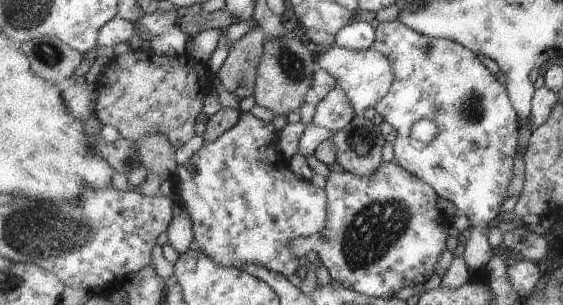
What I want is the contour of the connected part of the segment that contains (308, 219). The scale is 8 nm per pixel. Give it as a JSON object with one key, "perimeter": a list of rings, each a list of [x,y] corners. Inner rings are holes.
{"perimeter":[[[244,111],[241,114],[240,123],[235,128],[232,128],[229,132],[226,132],[221,138],[218,138],[218,140],[216,140],[214,143],[204,141],[202,148],[200,148],[200,150],[198,150],[197,152],[195,152],[192,155],[189,162],[187,164],[180,165],[179,168],[177,169],[177,172],[176,172],[176,175],[174,178],[176,179],[175,184],[176,184],[176,187],[179,189],[179,195],[181,196],[181,198],[178,199],[178,203],[180,205],[184,205],[185,207],[187,207],[189,209],[189,213],[192,216],[193,224],[194,224],[193,230],[195,233],[195,244],[198,245],[197,247],[200,249],[200,251],[204,255],[207,255],[208,257],[210,257],[211,260],[214,261],[215,264],[218,264],[219,266],[237,267],[237,266],[239,266],[240,263],[255,263],[256,265],[261,265],[262,267],[265,267],[266,269],[272,270],[273,272],[282,274],[283,276],[286,276],[286,277],[287,276],[294,276],[294,274],[296,275],[298,270],[300,270],[300,268],[302,266],[300,266],[299,257],[288,247],[288,242],[291,242],[294,239],[299,238],[299,237],[313,236],[314,234],[323,232],[324,228],[327,227],[329,215],[328,215],[328,210],[327,210],[328,196],[327,196],[326,190],[322,189],[322,188],[318,188],[318,186],[315,186],[310,181],[300,179],[290,169],[289,160],[286,159],[284,154],[282,154],[282,152],[280,152],[280,150],[278,150],[278,148],[277,148],[277,138],[278,138],[278,131],[276,131],[276,128],[274,128],[274,126],[272,126],[271,123],[266,123],[266,122],[263,122],[262,120],[259,120],[256,116],[253,116],[250,111]]]}

